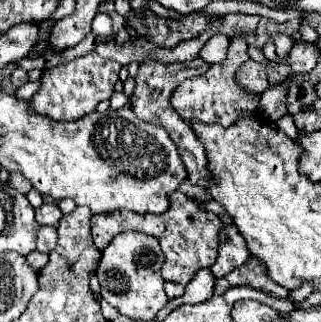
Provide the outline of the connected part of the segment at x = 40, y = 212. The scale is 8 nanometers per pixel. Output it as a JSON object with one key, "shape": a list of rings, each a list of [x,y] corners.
{"shape":[[[42,204],[38,210],[36,210],[36,222],[42,224],[42,226],[58,226],[62,218],[62,212],[56,204]]]}

